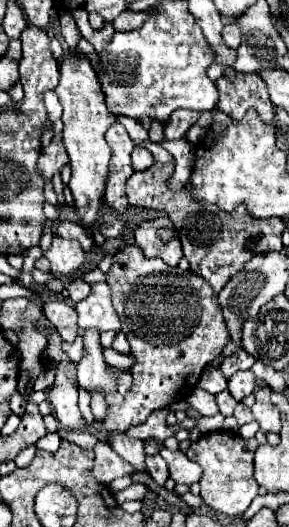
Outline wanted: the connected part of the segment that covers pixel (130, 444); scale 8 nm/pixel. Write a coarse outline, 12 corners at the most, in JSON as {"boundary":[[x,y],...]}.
{"boundary":[[110,434],[114,452],[146,474],[142,440]]}

